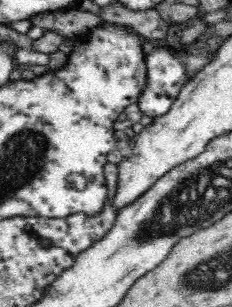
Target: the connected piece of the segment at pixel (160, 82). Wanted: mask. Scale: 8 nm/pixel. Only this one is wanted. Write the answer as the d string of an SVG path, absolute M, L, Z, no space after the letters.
M153 48L144 58L146 85L140 90L136 103L145 116L158 117L167 112L179 89L189 78L184 78L182 64L176 59L175 49Z

